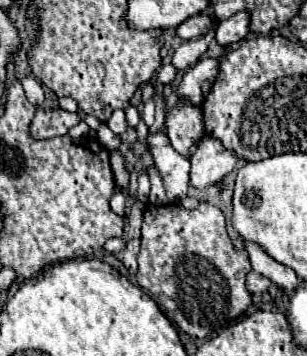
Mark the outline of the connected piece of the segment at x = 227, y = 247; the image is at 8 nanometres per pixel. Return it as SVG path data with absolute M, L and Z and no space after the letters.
M201 202L197 210L185 210L183 206L147 206L143 212L141 228L141 252L137 256L137 284L163 308L163 312L191 338L209 338L237 320L249 306L251 294L245 286L245 276L253 270L245 250L237 250L227 236L223 212L207 202Z

